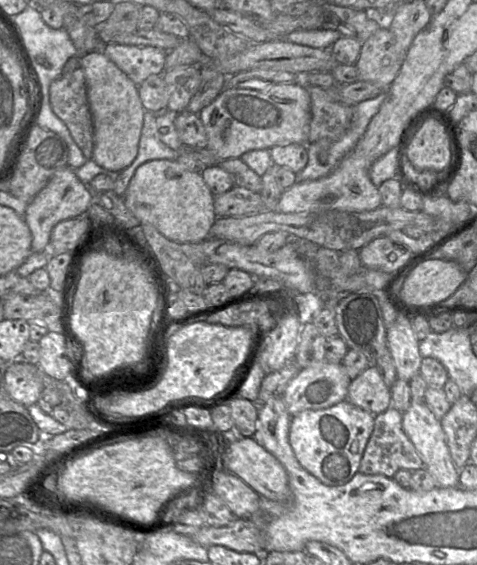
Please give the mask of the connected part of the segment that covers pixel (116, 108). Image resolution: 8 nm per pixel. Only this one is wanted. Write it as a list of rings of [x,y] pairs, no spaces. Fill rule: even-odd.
[[[102,50],[70,58],[63,74],[82,67],[85,73],[87,98],[94,126],[93,157],[99,166],[111,171],[129,167],[138,154],[145,109],[138,94],[138,86]]]

